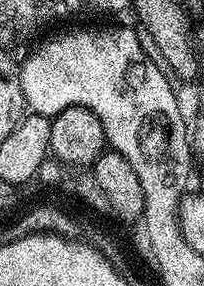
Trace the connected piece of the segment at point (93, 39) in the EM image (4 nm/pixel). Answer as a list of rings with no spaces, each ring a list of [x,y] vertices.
[[[106,27],[103,29],[103,31],[70,31],[67,33],[67,35],[58,35],[55,37],[55,39],[50,39],[47,41],[47,43],[39,42],[37,46],[38,48],[35,49],[34,52],[31,53],[30,56],[27,57],[26,60],[21,60],[20,63],[20,70],[23,74],[23,76],[28,77],[28,85],[24,86],[24,97],[27,101],[34,99],[38,103],[46,103],[46,108],[44,108],[45,114],[47,116],[53,117],[56,115],[59,115],[64,109],[68,109],[69,107],[83,107],[84,109],[92,109],[92,113],[96,113],[96,117],[100,117],[100,123],[104,125],[104,133],[106,134],[106,142],[109,144],[113,150],[116,150],[121,153],[124,157],[128,157],[129,163],[134,163],[134,159],[138,159],[138,151],[166,151],[166,139],[174,139],[174,135],[182,135],[182,131],[188,127],[187,120],[182,119],[182,107],[180,104],[178,104],[178,99],[176,96],[174,96],[174,87],[175,84],[171,82],[171,80],[168,80],[164,77],[164,73],[160,73],[159,71],[154,70],[154,66],[152,65],[152,61],[148,57],[148,53],[144,53],[144,49],[140,45],[140,41],[138,40],[138,31],[135,30],[135,28],[130,27]]]

